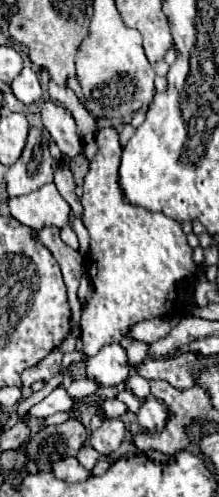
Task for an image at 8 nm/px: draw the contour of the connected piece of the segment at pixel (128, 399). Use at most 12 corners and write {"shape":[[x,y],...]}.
{"shape":[[129,389],[119,391],[117,399],[137,413],[139,399]]}

